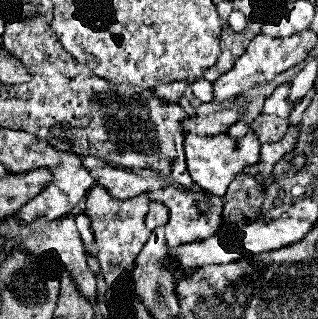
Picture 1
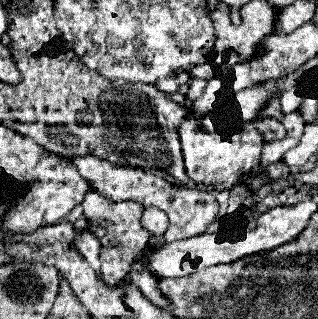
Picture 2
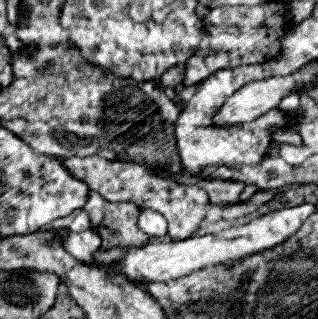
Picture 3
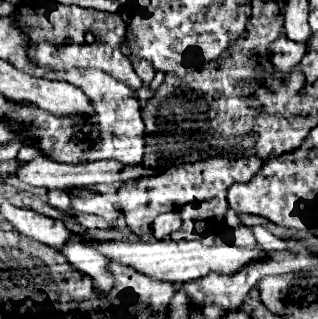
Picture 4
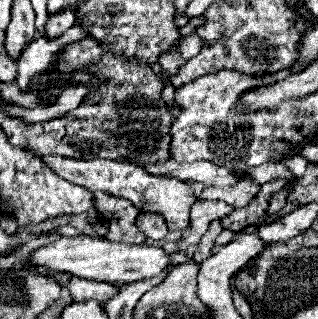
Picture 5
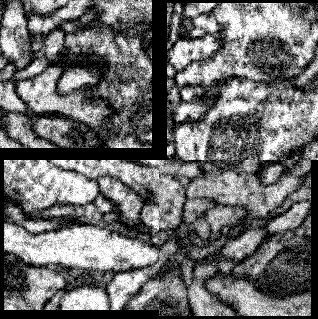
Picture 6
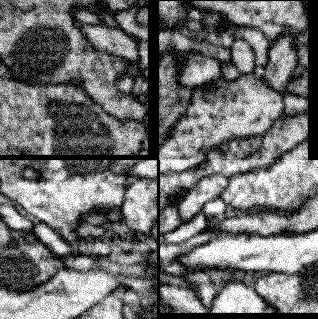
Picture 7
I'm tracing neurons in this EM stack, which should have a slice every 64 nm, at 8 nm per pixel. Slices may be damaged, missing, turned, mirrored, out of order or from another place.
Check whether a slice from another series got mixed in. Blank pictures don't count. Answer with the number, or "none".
none

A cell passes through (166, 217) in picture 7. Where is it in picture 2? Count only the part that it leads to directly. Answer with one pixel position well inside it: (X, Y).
(154, 220)

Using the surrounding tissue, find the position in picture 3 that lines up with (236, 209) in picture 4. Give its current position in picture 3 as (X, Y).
(81, 209)

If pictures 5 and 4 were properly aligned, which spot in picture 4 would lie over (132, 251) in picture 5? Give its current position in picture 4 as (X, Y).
(185, 251)

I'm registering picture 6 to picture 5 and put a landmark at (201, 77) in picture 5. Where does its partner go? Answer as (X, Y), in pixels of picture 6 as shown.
(208, 79)

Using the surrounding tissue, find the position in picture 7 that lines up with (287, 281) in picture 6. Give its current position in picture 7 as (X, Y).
(20, 283)

